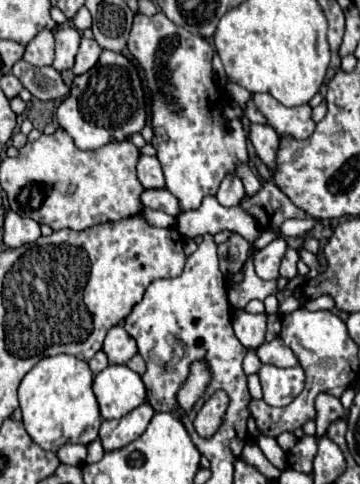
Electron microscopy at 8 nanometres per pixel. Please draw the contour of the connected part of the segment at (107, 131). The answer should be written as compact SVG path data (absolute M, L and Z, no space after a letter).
M103 50L99 62L89 72L75 76L71 92L57 108L55 118L81 150L95 150L111 140L127 140L141 132L147 122L147 104L139 66L119 52Z

